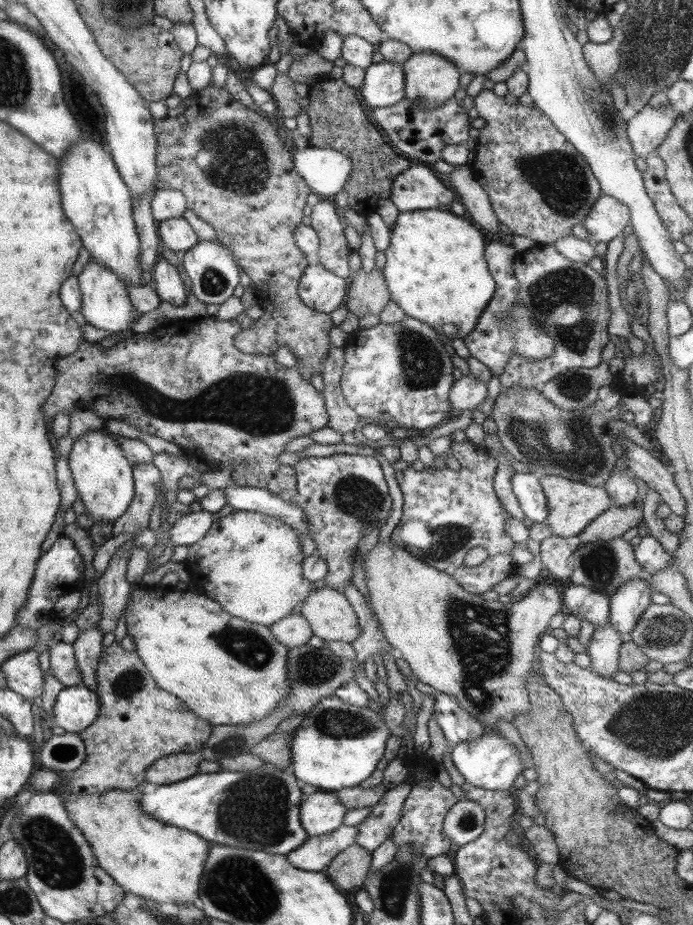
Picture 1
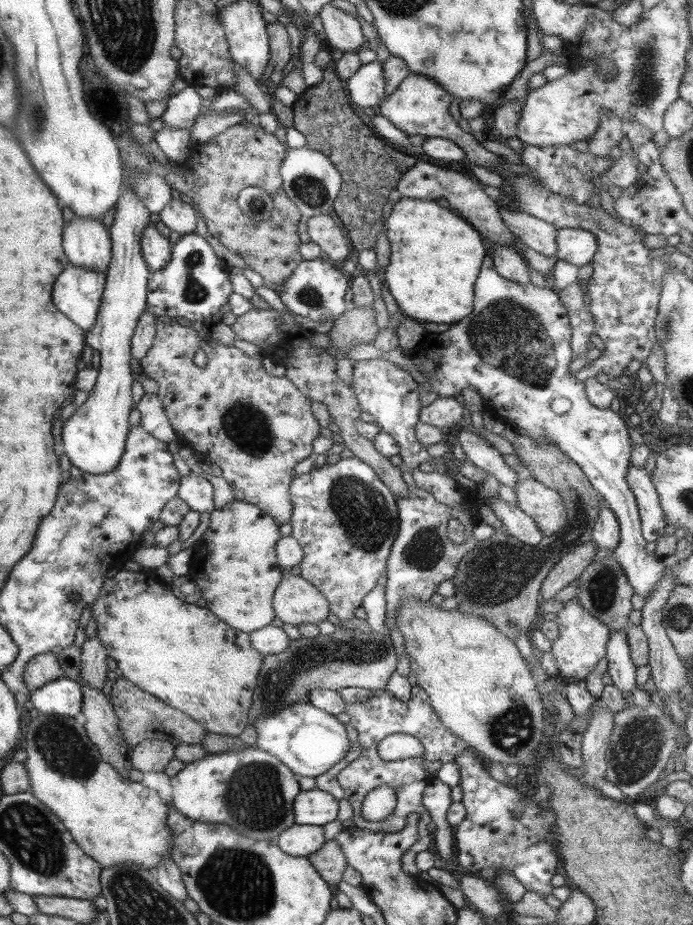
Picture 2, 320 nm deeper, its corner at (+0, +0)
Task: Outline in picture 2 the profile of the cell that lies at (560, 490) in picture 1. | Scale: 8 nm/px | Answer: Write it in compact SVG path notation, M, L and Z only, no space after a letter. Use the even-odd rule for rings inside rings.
M529 476L517 479L512 488L515 504L537 525L543 537L555 534L566 524L561 497Z

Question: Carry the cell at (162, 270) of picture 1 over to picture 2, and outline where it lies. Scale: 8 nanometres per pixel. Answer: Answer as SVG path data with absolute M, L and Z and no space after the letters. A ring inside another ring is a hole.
M154 221L141 229L139 248L149 272L163 268L170 259L169 243L156 230Z

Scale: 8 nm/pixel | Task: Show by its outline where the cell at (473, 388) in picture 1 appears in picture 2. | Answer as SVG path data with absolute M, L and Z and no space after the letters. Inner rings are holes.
M437 398L419 409L418 420L446 431L463 418L463 406L455 398Z

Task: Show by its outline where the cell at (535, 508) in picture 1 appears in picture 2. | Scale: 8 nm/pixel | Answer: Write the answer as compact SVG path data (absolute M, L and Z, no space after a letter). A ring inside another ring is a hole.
M460 430L456 437L457 444L463 450L467 460L471 460L477 468L490 473L497 482L511 488L514 487L519 476L504 463L495 448L488 447L470 431Z

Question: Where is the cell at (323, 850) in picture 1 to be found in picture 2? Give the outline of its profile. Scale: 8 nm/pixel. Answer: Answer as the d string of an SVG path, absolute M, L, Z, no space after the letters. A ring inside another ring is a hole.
M295 823L285 828L275 841L285 854L302 857L306 857L314 850L321 848L324 842L325 836L321 827Z

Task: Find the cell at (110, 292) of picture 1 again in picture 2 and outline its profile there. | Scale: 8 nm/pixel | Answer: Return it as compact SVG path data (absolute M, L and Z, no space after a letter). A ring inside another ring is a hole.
M73 216L61 232L69 263L105 273L111 260L111 239L101 219Z

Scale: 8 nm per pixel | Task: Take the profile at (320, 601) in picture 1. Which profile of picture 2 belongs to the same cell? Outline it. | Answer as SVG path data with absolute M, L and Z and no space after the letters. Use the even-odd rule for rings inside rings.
M285 572L273 590L271 607L283 624L317 624L329 615L327 600L309 582Z

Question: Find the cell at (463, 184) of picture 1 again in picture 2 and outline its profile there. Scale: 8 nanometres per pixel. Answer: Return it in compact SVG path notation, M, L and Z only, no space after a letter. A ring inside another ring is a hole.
M490 245L489 251L493 268L501 278L513 281L517 284L527 284L529 274L524 257L511 246Z

